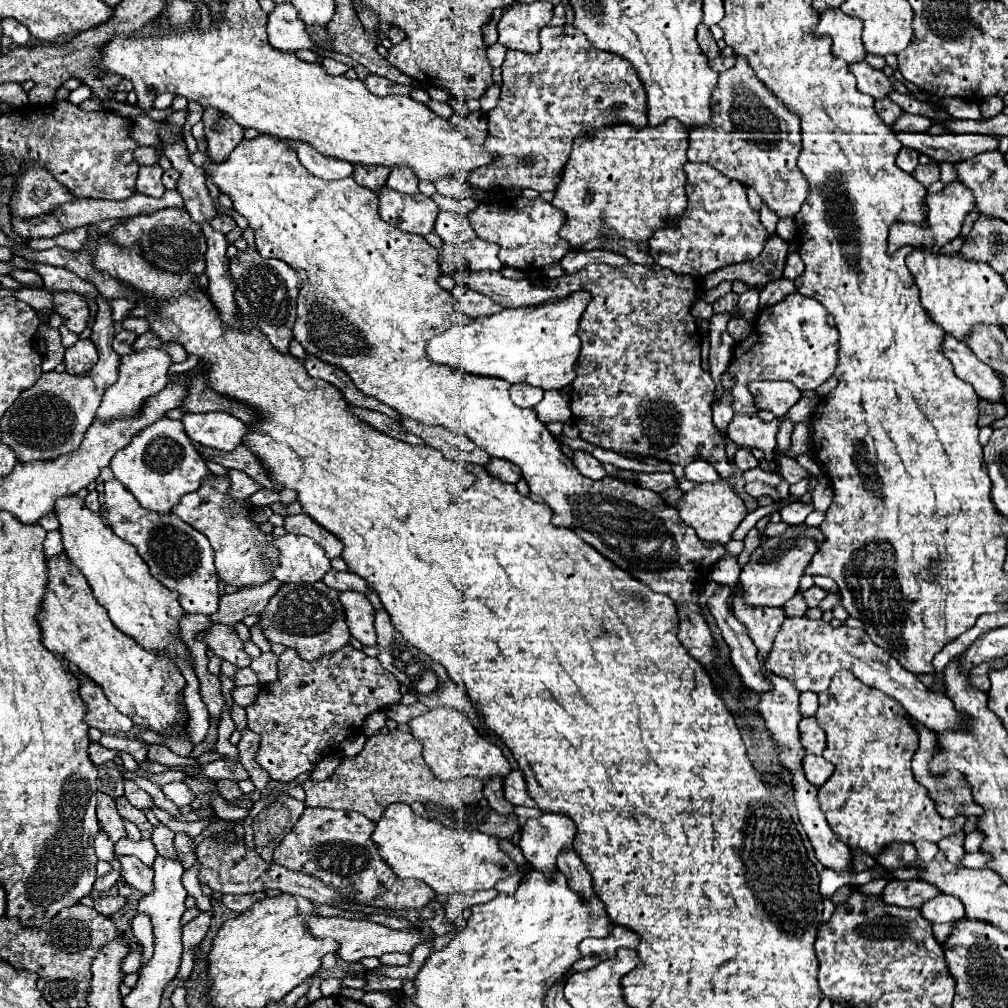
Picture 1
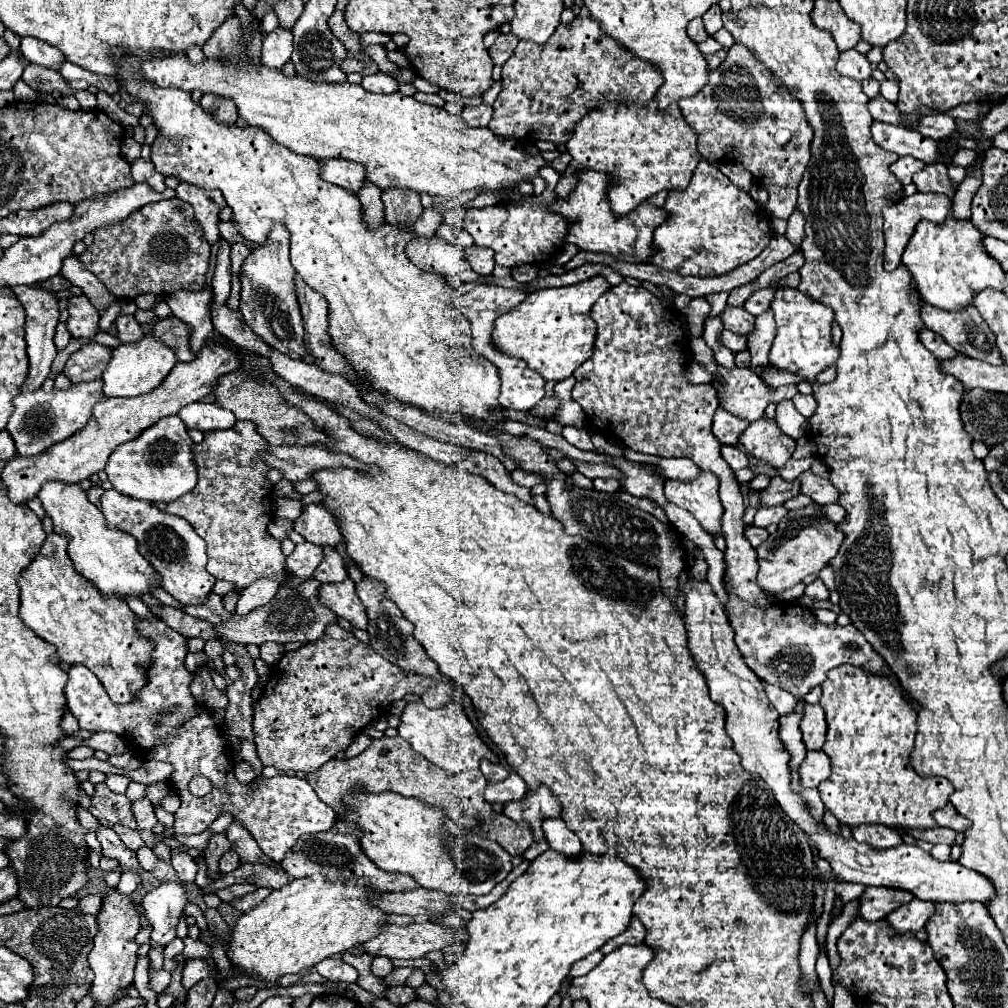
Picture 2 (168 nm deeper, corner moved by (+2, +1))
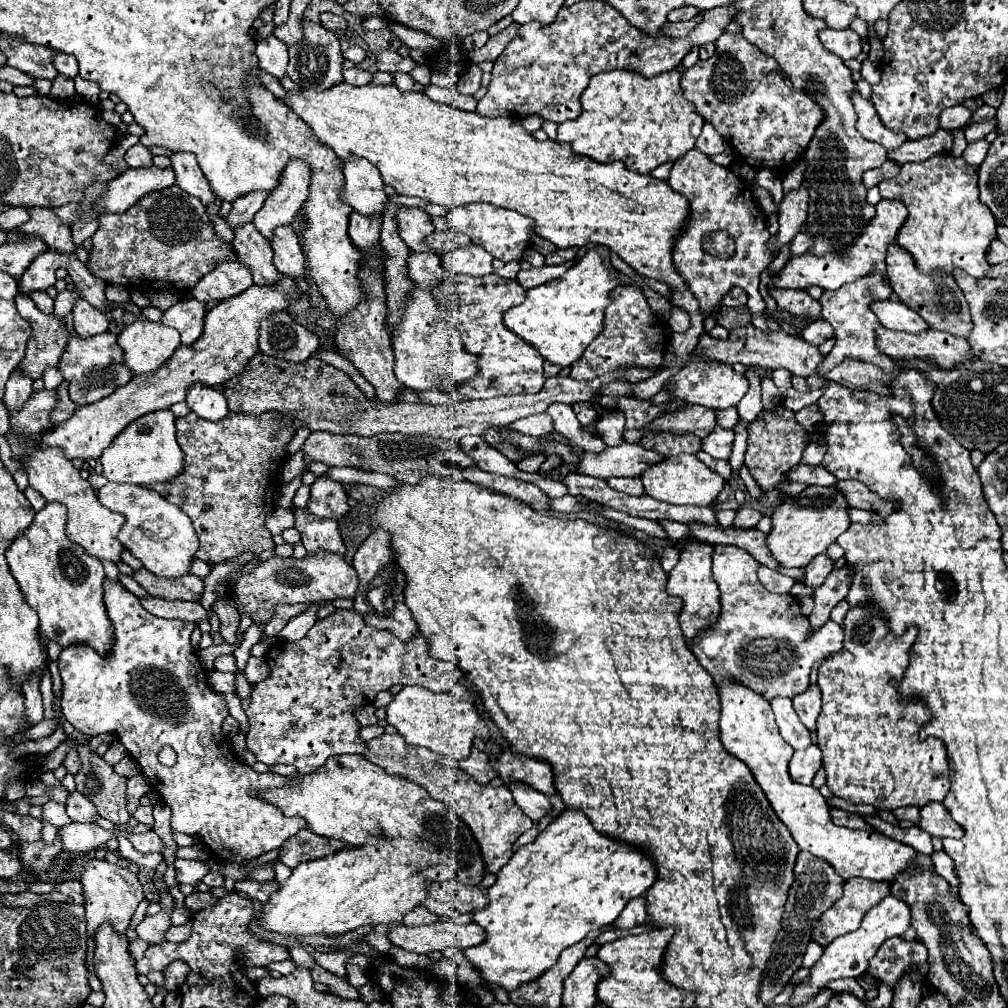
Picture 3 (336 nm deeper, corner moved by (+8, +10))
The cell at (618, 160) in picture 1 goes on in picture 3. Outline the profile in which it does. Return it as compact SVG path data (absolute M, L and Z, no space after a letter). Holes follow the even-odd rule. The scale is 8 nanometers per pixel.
M612 70L610 74L596 74L590 78L588 88L582 92L582 112L578 118L558 126L558 142L568 142L574 152L584 152L588 158L598 162L622 160L628 168L650 174L654 168L666 162L676 162L684 152L692 150L704 126L704 118L696 114L694 106L682 96L680 72L670 70L664 76L642 78L636 72Z

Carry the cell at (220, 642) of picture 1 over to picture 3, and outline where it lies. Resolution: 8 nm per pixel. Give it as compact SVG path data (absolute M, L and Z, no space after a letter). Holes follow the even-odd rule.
M120 576L120 582L122 582L122 586L126 588L126 590L130 590L132 594L136 594L138 598L144 598L144 596L148 596L146 592L144 592L144 588L134 580L134 578L130 578L130 576Z

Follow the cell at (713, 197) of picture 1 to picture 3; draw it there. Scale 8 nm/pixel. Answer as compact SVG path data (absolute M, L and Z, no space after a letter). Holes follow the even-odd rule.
M696 148L692 152L686 152L686 156L674 164L668 178L668 186L674 192L686 196L690 202L690 212L684 220L684 228L674 238L672 258L674 266L686 280L688 288L698 298L700 314L708 318L710 312L720 306L724 294L730 288L740 286L748 292L748 308L752 312L754 324L758 328L768 328L764 318L766 304L758 292L758 284L760 274L772 262L772 256L764 246L766 240L770 238L770 232L766 230L766 214L754 200L750 186L744 180L740 180L730 168L714 164L706 154L698 152ZM716 230L724 230L734 238L736 242L734 256L718 258L702 250L702 238Z

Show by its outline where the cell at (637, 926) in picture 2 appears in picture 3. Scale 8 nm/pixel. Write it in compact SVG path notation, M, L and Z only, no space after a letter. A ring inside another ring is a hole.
M634 898L626 904L622 914L612 924L612 930L630 930L634 926L642 926L646 922L646 902L644 898Z

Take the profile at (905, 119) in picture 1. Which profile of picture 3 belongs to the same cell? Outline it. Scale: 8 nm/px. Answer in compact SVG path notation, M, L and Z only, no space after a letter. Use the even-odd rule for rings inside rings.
M952 106L952 108L944 108L944 112L940 114L940 128L946 130L956 130L962 128L964 124L968 124L972 112L966 110L964 106Z

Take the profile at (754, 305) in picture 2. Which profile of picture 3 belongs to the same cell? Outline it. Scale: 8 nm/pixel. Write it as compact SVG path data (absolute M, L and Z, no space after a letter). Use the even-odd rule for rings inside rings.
M732 288L722 300L722 304L730 306L730 308L742 308L742 306L746 306L746 302L748 302L748 294L742 288Z

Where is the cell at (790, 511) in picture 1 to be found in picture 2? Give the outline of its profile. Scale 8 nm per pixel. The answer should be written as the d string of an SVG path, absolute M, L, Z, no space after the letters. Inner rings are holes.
M782 505L762 507L762 509L758 509L758 513L754 515L754 525L756 525L756 527L768 527L768 525L772 525L772 523L778 523L784 515L786 515L786 509L784 509Z

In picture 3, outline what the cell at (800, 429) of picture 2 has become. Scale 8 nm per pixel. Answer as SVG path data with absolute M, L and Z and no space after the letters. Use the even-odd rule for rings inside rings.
M774 370L772 372L772 380L774 380L774 384L776 384L776 388L784 394L792 384L790 384L790 378L792 378L792 374L788 372L788 370Z

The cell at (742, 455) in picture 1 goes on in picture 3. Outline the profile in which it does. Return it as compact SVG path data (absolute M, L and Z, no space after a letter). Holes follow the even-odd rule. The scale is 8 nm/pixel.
M716 426L714 432L710 432L702 440L702 450L708 452L712 458L728 460L732 454L732 442L734 442L734 430L724 430Z

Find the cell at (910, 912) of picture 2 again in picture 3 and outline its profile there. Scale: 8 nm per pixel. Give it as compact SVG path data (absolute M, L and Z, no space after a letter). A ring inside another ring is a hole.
M886 896L880 904L872 906L868 910L868 914L864 916L860 928L856 932L850 932L850 934L844 934L840 938L836 938L834 942L830 942L826 948L824 948L824 954L822 958L810 968L810 978L808 982L800 984L794 992L794 996L790 998L790 1004L802 1004L802 1002L808 1002L820 988L824 988L830 980L836 980L836 978L858 978L866 972L866 966L868 966L868 960L876 954L876 950L880 948L880 944L892 936L902 936L910 926L910 908L908 904L904 904L902 900L896 900L894 896Z

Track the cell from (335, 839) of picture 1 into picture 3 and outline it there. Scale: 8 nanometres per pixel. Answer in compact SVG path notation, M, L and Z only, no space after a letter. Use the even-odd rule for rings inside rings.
M304 828L282 844L278 858L288 868L296 868L300 862L318 860L318 858L330 856L330 854L334 854L338 850L346 850L346 848L352 848L352 846L346 846L340 840L320 836L320 834L314 834L310 828Z

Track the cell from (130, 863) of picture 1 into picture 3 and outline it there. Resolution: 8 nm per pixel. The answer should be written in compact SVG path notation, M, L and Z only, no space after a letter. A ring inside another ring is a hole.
M72 792L68 796L68 802L66 802L66 812L68 816L74 820L74 822L88 822L88 824L94 824L96 818L98 818L98 812L96 812L96 806L86 798L82 796L80 792Z

